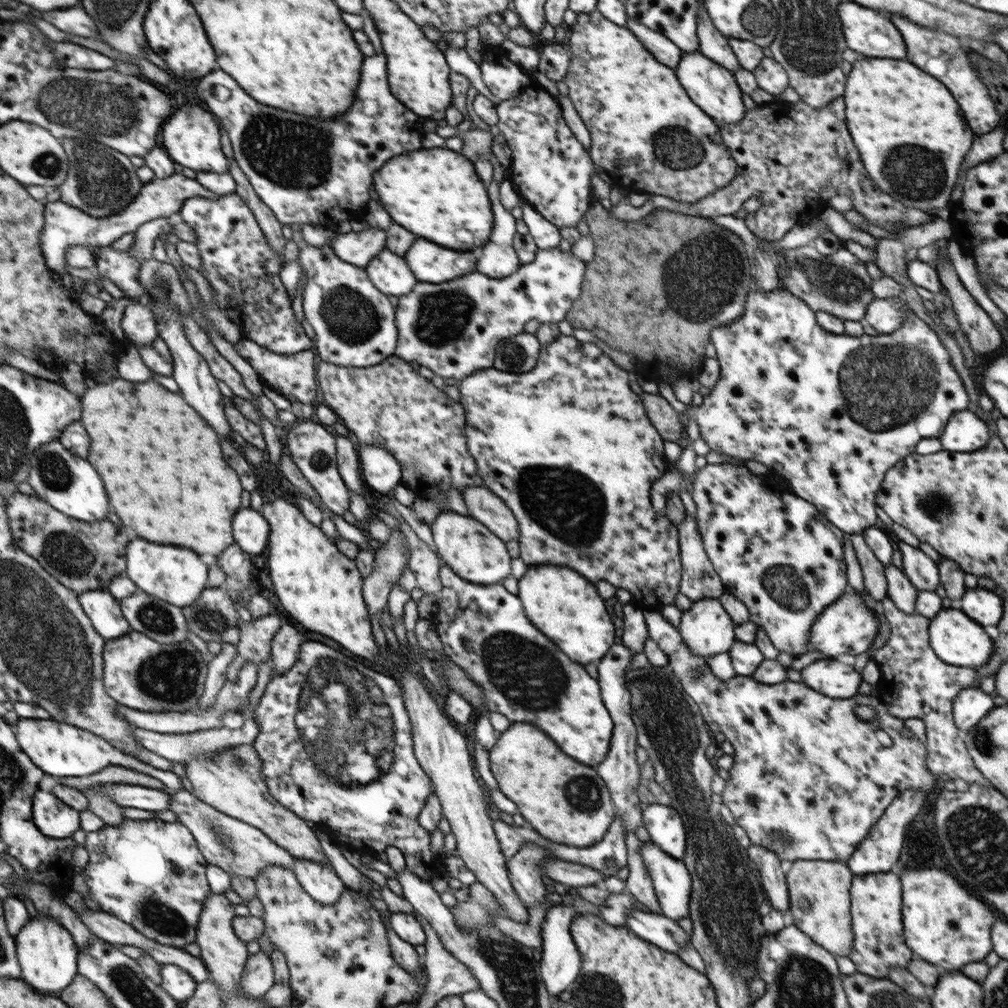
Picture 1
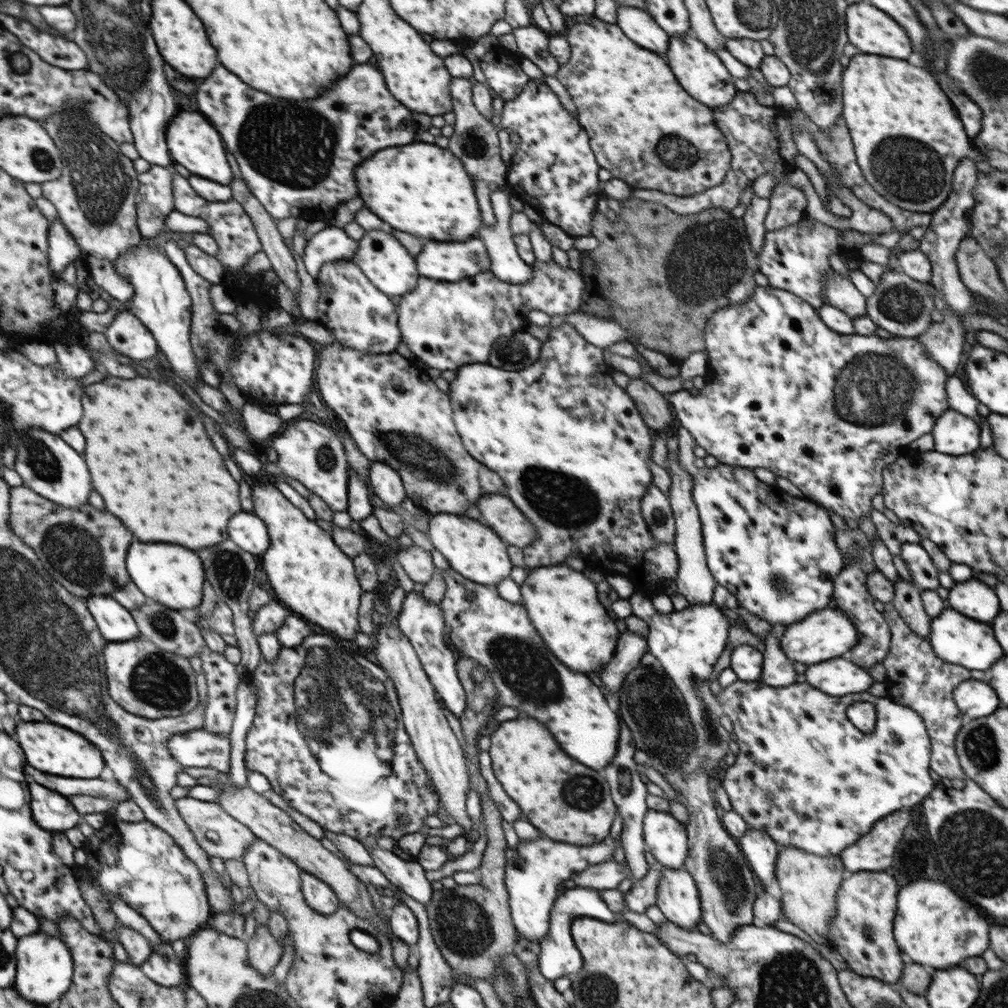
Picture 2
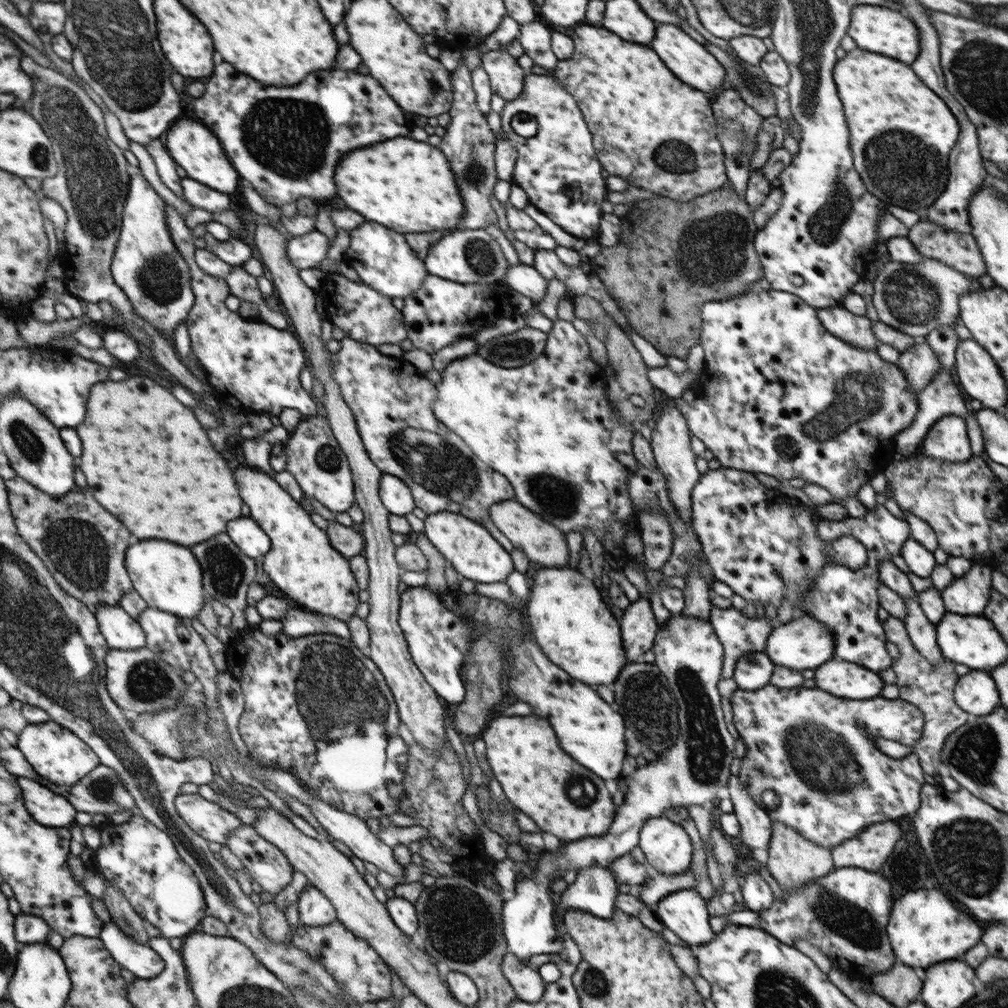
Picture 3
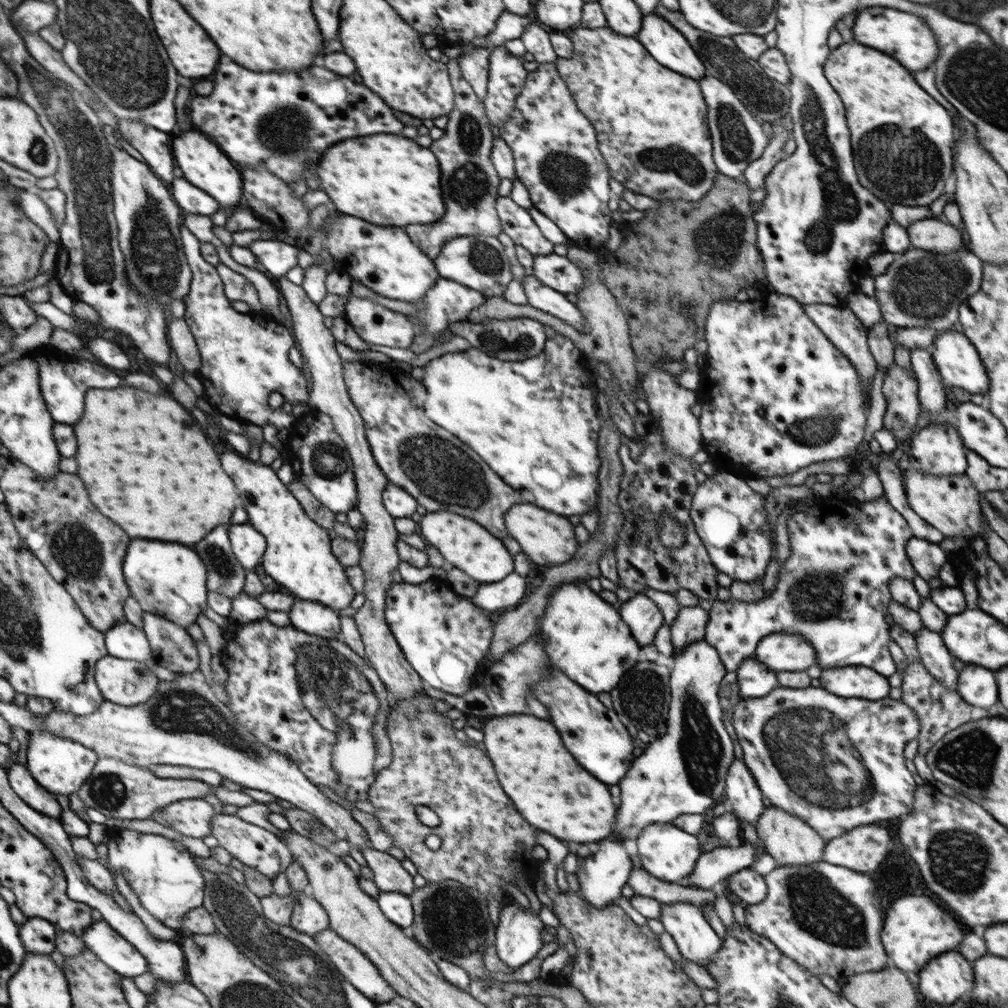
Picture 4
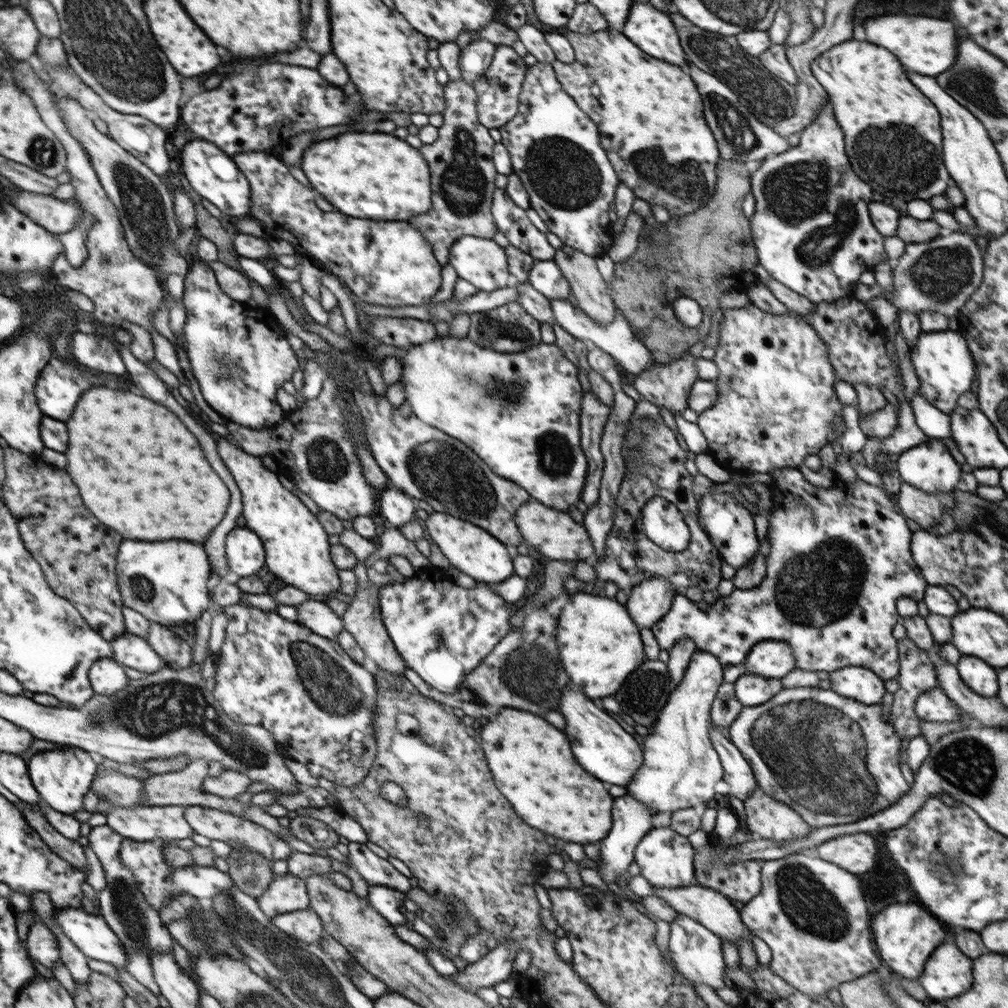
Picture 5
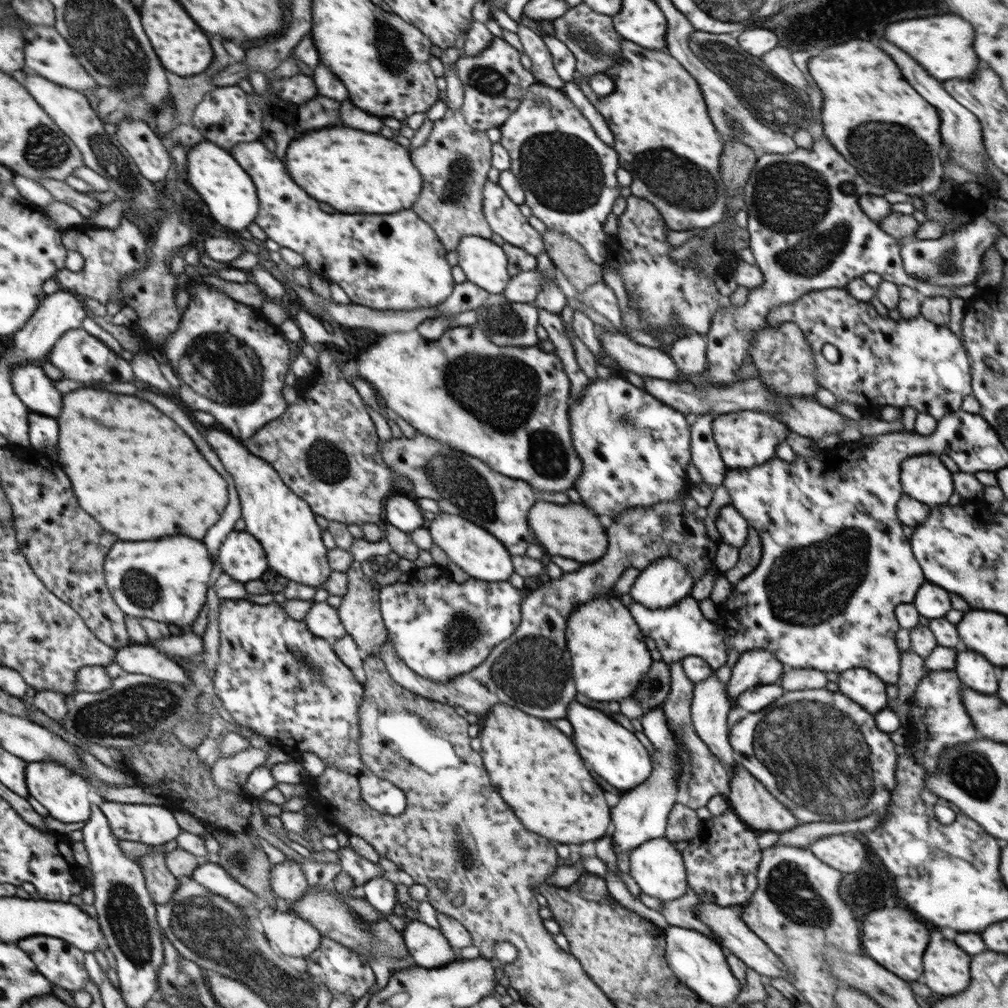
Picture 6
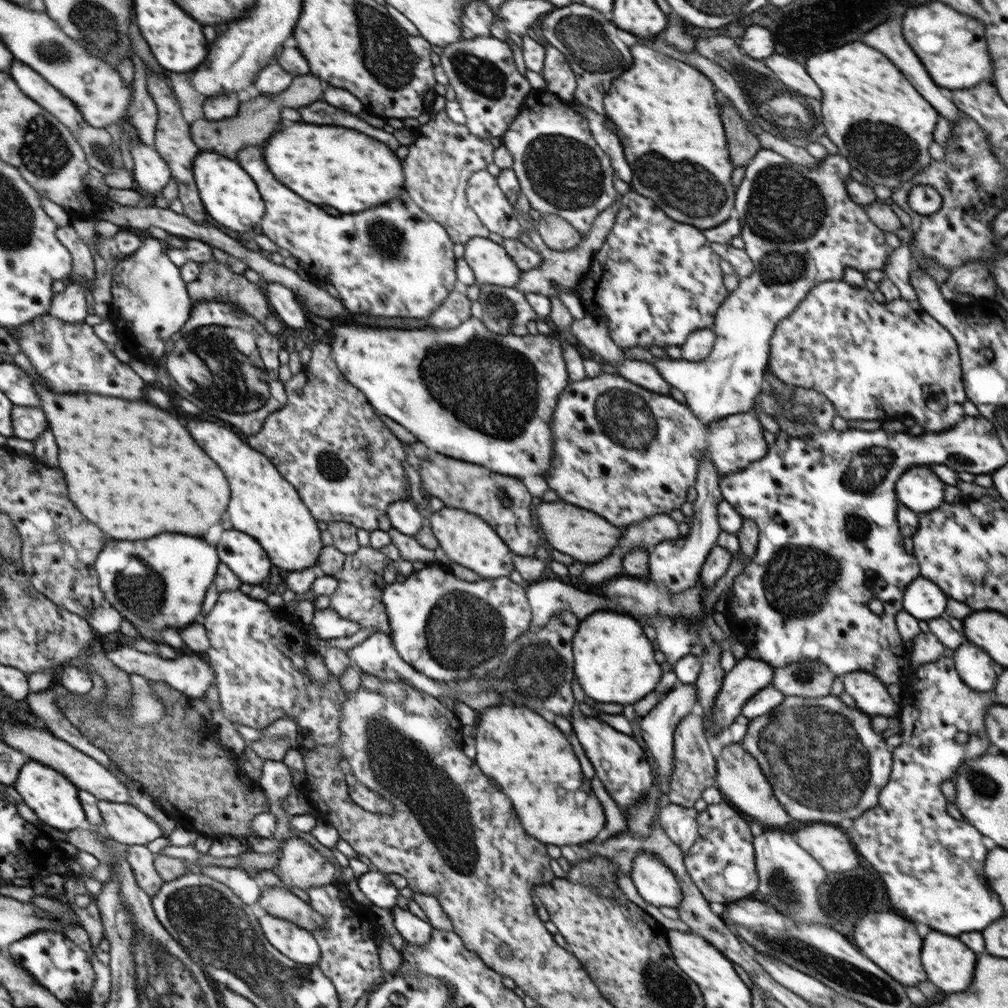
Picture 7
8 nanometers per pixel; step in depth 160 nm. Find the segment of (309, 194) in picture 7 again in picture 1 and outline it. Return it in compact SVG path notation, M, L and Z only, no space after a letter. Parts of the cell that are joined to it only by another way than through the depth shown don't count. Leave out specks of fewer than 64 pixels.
M444 148L418 150L392 158L376 172L374 188L392 220L412 234L450 250L472 250L484 246L494 226L492 204L474 164Z

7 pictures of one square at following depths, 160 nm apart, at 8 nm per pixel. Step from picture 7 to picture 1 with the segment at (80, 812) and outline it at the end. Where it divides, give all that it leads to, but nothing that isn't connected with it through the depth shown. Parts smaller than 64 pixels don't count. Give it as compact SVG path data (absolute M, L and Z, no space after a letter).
M23 718L14 728L22 750L40 770L52 776L90 776L110 765L123 766L144 774L148 770L146 763L113 747L105 738L56 719Z

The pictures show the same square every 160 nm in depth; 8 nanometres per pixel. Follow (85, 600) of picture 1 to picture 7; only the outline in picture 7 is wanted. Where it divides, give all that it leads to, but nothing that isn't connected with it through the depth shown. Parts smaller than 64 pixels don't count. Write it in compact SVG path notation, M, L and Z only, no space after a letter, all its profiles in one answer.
M118 645L117 649L107 651L107 657L124 672L140 674L149 681L165 682L172 688L179 690L189 698L201 698L207 688L215 680L215 672L208 663L204 663L200 654L180 654L175 659L164 659L160 655L140 652L128 645Z

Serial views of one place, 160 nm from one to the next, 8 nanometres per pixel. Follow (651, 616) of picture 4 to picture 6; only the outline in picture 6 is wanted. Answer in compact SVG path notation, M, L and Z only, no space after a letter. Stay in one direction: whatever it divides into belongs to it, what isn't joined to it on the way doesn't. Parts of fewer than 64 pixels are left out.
M666 556L642 570L629 593L650 610L666 609L688 597L695 581L683 562Z

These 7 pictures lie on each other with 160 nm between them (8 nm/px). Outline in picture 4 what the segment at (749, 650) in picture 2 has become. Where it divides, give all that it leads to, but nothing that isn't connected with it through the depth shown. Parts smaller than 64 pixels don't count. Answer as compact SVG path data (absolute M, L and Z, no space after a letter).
M755 656L743 660L736 672L742 698L760 698L779 686L776 672Z

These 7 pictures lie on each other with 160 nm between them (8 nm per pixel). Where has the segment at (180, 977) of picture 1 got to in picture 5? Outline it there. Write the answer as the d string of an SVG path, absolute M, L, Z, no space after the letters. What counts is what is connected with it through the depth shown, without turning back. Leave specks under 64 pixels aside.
M59 908L53 912L55 923L88 959L106 962L116 969L126 969L126 950L119 935L111 929L106 919L101 915L88 913L83 908Z

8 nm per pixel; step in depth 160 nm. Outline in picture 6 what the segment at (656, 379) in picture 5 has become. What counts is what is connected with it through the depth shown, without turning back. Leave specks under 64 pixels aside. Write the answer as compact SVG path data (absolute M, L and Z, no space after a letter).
M692 333L678 338L668 352L668 355L672 358L672 361L676 363L678 371L693 379L698 377L700 373L704 373L707 366L707 342L705 335L699 333Z

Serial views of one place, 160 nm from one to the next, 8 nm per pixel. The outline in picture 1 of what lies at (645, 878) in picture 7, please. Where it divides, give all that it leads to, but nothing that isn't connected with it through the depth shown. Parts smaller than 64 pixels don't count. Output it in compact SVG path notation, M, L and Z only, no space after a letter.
M652 803L644 806L642 821L654 842L668 856L683 859L687 840L686 828L672 807L665 803Z

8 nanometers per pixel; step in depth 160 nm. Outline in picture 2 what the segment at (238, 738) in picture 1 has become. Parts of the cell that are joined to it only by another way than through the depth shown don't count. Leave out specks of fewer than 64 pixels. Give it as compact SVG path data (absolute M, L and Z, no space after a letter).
M194 729L185 733L171 734L167 749L181 766L214 768L219 773L229 772L231 744L224 735L207 730Z

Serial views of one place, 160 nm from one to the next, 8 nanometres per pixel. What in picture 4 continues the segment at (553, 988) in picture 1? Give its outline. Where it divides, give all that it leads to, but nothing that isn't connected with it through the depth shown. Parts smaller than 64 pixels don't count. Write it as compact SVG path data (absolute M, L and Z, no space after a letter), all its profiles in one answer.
M614 836L602 842L598 842L596 852L591 857L586 857L578 867L575 876L580 885L580 896L586 899L592 907L603 908L614 904L622 896L622 888L628 883L630 872L634 863L623 847L624 840L616 839Z

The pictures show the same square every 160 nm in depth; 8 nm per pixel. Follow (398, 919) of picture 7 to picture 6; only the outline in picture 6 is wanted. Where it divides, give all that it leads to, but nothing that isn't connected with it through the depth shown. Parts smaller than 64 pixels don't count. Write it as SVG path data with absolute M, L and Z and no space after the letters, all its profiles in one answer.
M407 920L402 936L410 959L418 967L443 968L456 959L457 950L450 947L442 932L421 920Z

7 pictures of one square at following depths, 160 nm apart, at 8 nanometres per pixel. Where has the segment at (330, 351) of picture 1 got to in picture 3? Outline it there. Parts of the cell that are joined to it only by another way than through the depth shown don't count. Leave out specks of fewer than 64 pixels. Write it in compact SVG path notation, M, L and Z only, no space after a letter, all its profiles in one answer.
M328 273L321 284L326 319L334 327L344 331L351 340L378 347L383 344L399 345L408 338L403 312L392 305L392 299L384 296L363 282L350 281L344 275Z

